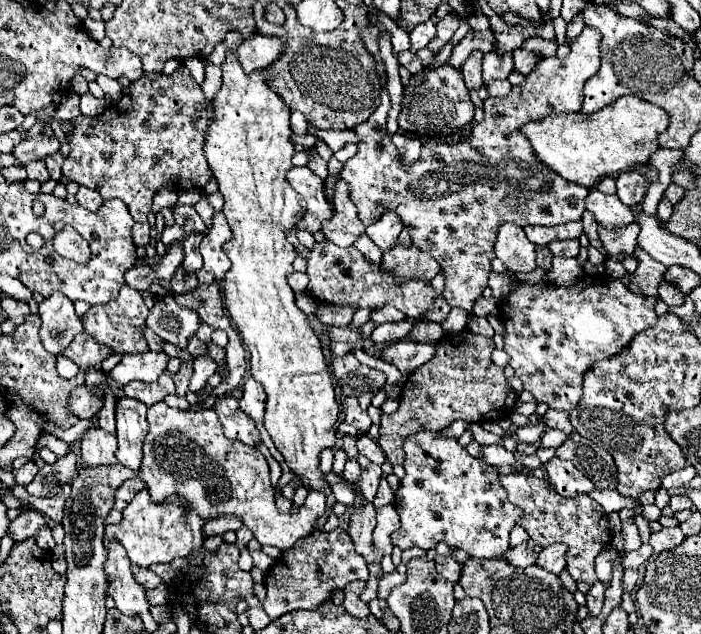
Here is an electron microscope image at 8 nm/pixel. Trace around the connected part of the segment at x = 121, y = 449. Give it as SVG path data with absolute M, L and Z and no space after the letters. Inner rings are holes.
M126 395L116 399L116 457L130 469L140 469L142 463L142 443L148 431L146 409L148 407L138 399L130 399Z

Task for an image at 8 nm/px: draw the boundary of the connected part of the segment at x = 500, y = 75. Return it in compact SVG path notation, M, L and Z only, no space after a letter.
M486 53L484 55L484 85L488 85L494 79L506 79L514 69L514 63L510 59L510 53L498 55L498 53Z

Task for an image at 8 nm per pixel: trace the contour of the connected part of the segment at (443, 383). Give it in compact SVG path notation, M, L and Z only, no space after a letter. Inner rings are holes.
M464 327L454 335L444 335L434 349L434 357L418 367L404 383L398 411L392 415L380 415L378 445L386 453L390 465L404 463L404 437L412 435L414 431L442 431L456 419L470 423L498 421L516 409L516 391L504 377L504 369L496 367L490 359L490 353L494 351L492 339L476 335Z

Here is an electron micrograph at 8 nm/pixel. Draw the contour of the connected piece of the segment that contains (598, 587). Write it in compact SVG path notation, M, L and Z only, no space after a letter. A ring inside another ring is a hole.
M598 581L598 583L594 583L592 587L590 587L590 591L588 591L588 595L586 595L586 599L588 599L588 609L590 609L590 615L598 615L600 611L602 611L602 607L604 607L604 585Z

